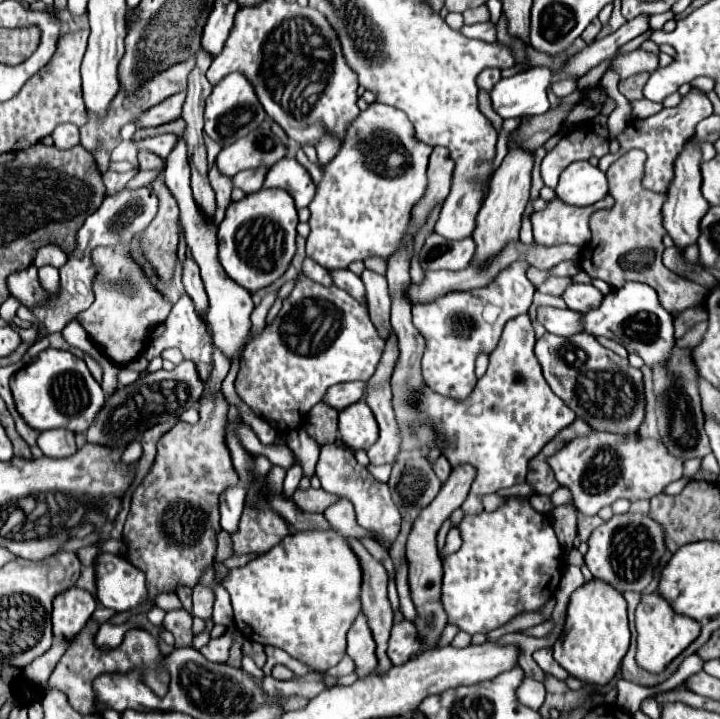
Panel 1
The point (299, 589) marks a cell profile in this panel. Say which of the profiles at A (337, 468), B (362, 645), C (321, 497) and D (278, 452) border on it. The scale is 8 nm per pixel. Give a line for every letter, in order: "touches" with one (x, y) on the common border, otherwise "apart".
A: touches (361, 525)
B: touches (348, 629)
C: touches (330, 505)
D: apart

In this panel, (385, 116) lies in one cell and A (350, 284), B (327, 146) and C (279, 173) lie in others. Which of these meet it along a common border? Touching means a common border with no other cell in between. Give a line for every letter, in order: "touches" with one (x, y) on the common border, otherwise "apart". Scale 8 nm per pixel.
A: touches (339, 268)
B: touches (333, 156)
C: touches (309, 175)

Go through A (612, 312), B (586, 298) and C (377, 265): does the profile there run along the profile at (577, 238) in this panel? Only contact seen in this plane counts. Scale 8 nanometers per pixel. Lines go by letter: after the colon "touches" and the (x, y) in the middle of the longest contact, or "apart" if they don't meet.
A: apart
B: apart
C: apart

